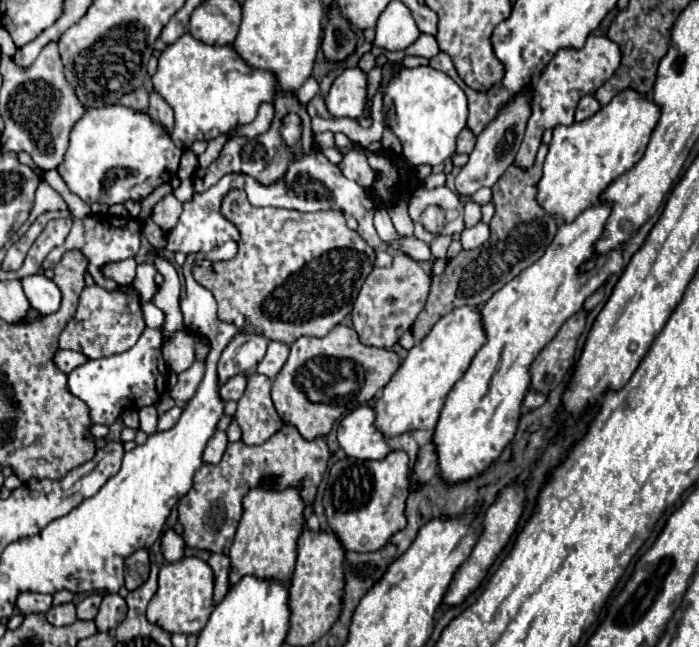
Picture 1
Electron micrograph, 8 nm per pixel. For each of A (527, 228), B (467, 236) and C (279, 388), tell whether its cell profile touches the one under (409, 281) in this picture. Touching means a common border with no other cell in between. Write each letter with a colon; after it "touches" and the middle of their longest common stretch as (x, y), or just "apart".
A: touches (428, 292)
B: apart
C: touches (365, 343)

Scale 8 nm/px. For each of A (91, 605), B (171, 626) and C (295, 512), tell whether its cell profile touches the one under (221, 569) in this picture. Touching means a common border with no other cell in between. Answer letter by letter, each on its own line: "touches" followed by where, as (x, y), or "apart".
A: apart
B: touches (213, 581)
C: touches (229, 570)

